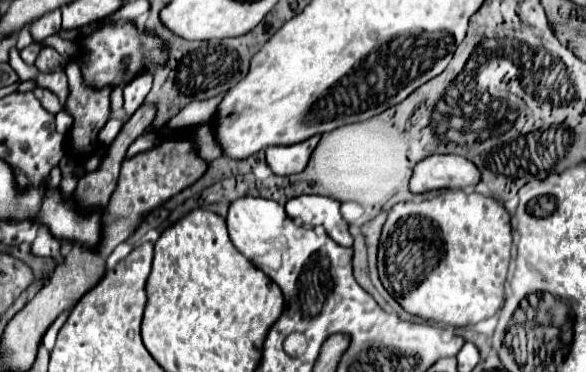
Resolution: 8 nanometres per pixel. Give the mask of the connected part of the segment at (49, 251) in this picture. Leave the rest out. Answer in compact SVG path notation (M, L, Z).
M38 227L38 237L36 241L32 243L32 253L38 255L38 257L54 257L58 261L64 259L62 255L62 249L60 249L60 241L56 241L46 227Z

